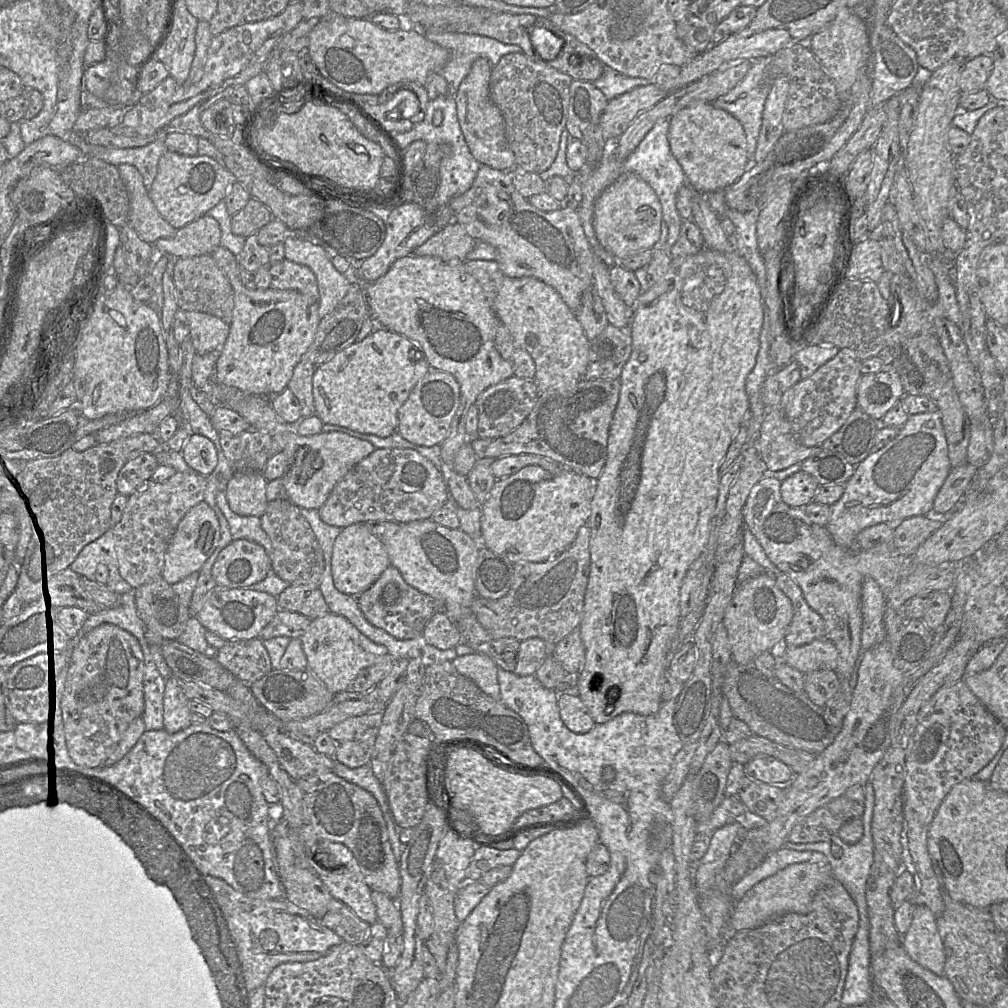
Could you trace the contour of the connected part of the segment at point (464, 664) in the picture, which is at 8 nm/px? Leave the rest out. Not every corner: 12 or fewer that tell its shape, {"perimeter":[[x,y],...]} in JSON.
{"perimeter":[[485,654],[457,656],[457,672],[500,700],[497,665]]}

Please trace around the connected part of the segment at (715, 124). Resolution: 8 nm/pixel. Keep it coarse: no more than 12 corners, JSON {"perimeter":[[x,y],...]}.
{"perimeter":[[696,102],[669,119],[668,141],[698,193],[751,166],[744,128]]}

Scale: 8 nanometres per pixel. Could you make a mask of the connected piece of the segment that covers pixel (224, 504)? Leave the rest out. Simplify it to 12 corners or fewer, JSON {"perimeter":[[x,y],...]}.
{"perimeter":[[225,492],[216,505],[225,516],[233,540],[246,539],[271,553],[272,543],[260,517],[239,516]]}

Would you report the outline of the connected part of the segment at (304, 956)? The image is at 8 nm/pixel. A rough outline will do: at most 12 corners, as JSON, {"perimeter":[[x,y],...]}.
{"perimeter":[[205,876],[248,991],[344,940],[286,898]]}

